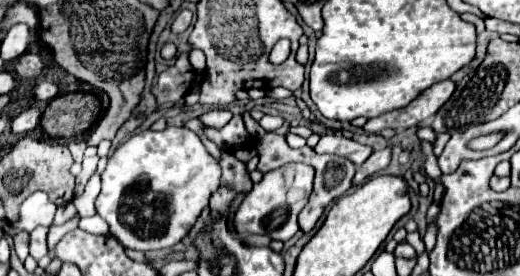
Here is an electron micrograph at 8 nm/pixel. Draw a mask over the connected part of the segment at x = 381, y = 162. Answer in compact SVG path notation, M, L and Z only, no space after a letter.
M389 147L383 149L383 151L375 151L361 167L357 167L357 173L353 177L353 185L361 185L367 177L385 169L389 165L389 161L391 161L391 149Z

